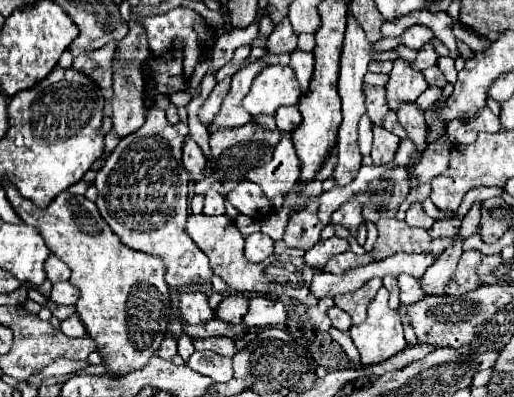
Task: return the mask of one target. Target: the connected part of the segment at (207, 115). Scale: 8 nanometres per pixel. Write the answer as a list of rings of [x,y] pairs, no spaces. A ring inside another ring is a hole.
[[[230,78],[218,82],[218,84],[214,86],[214,90],[210,92],[210,96],[206,98],[206,102],[202,104],[202,108],[198,110],[198,118],[200,118],[200,122],[202,122],[204,126],[210,126],[212,120],[216,118],[216,114],[220,112],[222,100],[224,100],[224,96],[228,94],[228,86],[230,86]]]

